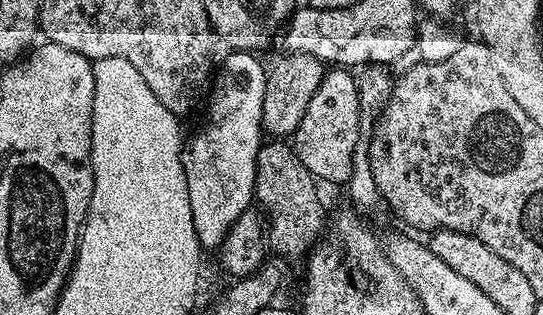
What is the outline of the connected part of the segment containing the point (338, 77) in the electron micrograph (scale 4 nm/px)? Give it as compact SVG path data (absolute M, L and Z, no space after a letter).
M330 68L323 73L316 96L308 100L308 112L304 112L304 120L300 120L292 135L292 145L296 156L300 156L300 164L304 164L319 183L346 184L354 175L354 153L360 144L358 133L363 130L355 75L346 68Z

